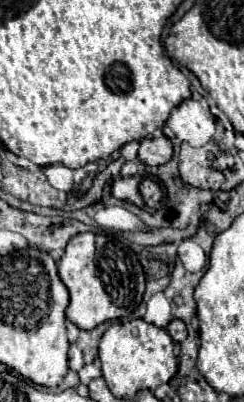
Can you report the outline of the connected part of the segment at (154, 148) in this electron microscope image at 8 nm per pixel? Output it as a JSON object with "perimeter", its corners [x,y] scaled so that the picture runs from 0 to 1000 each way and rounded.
{"perimeter":[[[639,336],[574,351],[566,396],[598,410],[672,410],[705,391],[705,356],[672,336]]]}

